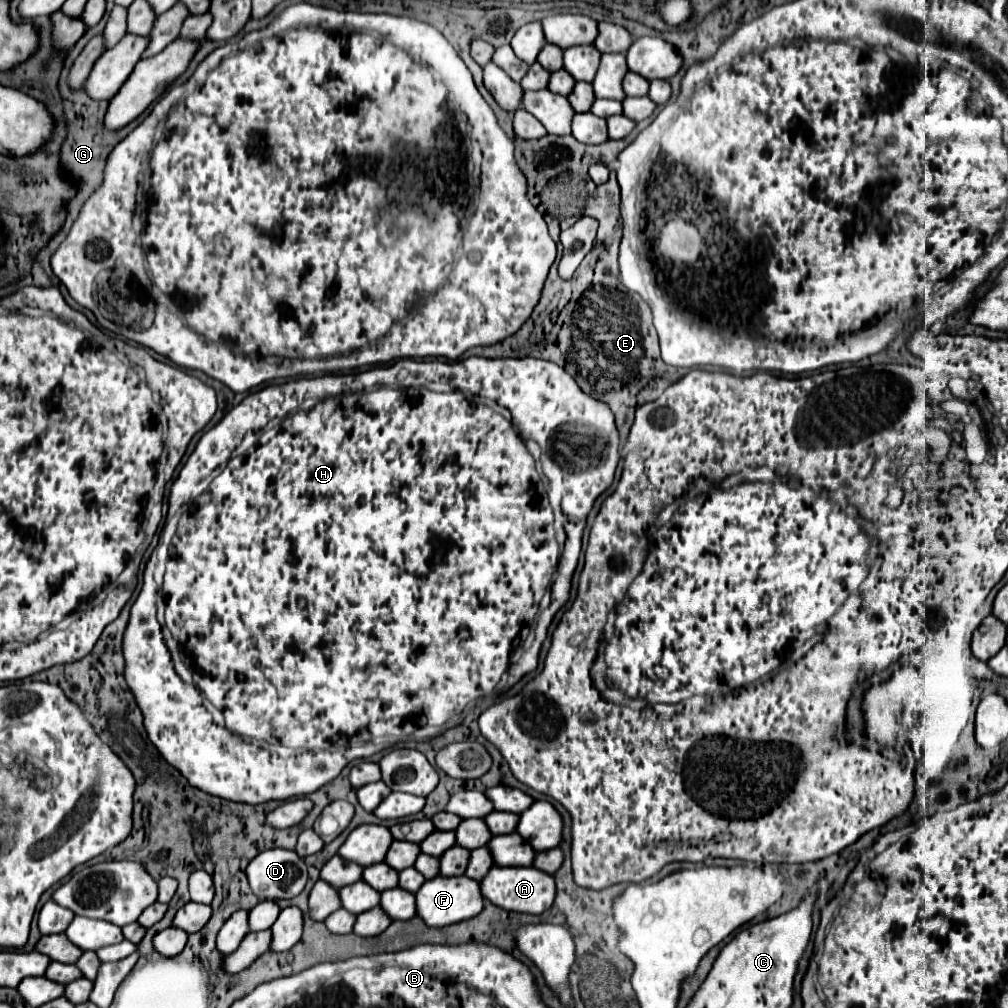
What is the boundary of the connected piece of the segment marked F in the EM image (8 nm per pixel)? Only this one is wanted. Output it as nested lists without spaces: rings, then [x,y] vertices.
[[[465,875],[433,877],[421,885],[419,893],[415,893],[415,899],[417,899],[417,915],[431,927],[445,927],[451,923],[471,919],[471,917],[479,915],[483,909],[483,895],[479,891],[479,881],[469,879]]]

